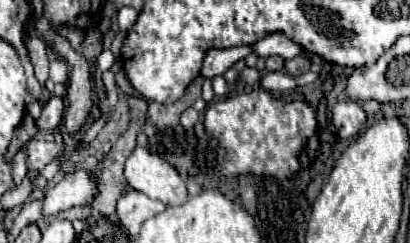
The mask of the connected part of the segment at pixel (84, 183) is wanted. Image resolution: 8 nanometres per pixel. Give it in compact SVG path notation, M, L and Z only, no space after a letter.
M78 170L74 174L64 176L58 184L54 184L44 192L44 216L56 216L58 212L74 206L86 206L94 200L94 196L96 196L96 180L92 180L92 172Z

